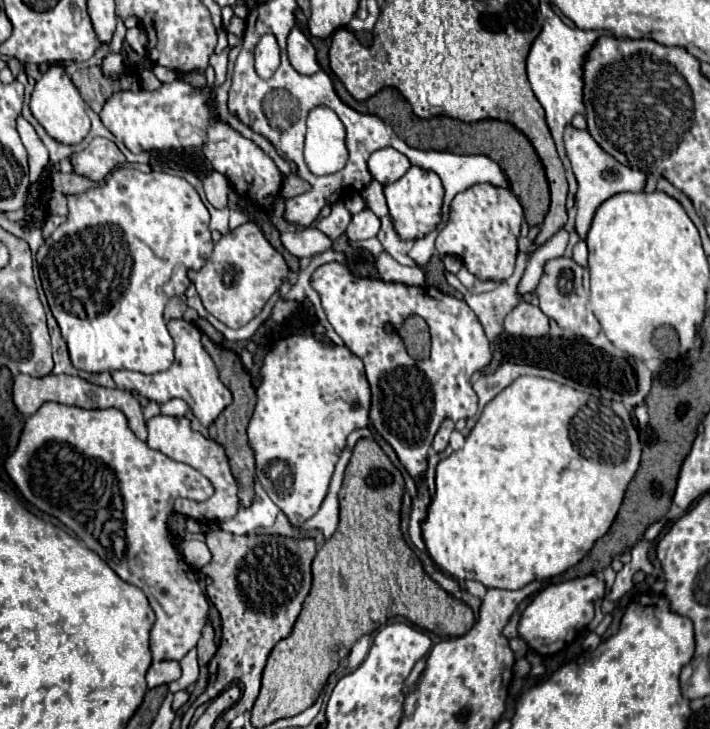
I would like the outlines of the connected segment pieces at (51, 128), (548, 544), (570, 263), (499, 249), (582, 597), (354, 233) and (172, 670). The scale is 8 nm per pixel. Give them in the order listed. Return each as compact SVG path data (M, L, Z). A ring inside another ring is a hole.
M52 66L42 78L36 82L32 98L30 98L30 110L34 118L44 126L44 130L62 144L78 144L86 138L90 132L90 118L86 116L86 104L72 84L72 80L66 76L62 66Z
M518 376L508 388L504 388L498 396L494 396L482 410L476 426L466 438L462 450L452 452L448 458L440 460L436 466L436 494L428 506L428 516L422 522L422 536L432 556L434 564L456 580L478 580L486 588L504 588L518 590L532 580L546 580L558 576L578 564L594 546L598 538L602 538L610 524L616 518L616 512L622 504L628 482L634 478L640 464L640 438L632 424L630 410L624 408L622 402L616 400L600 400L600 396L588 396L576 388L568 388L560 382L546 380L540 376Z
M562 256L562 258L550 260L544 266L544 276L536 288L536 294L540 298L540 310L548 318L556 320L560 328L566 328L576 336L584 336L584 338L594 338L600 332L600 322L590 312L590 304L588 304L588 296L590 296L588 268L578 266L572 258ZM584 274L586 274L586 296L584 296ZM554 276L556 276L556 284L554 284Z
M476 184L452 200L450 220L436 238L436 250L440 254L458 256L468 272L480 280L502 282L510 278L514 270L520 226L522 206L510 190L496 188L492 184Z
M584 576L552 584L542 592L538 592L532 598L532 602L526 606L518 622L518 634L540 656L556 654L590 624L590 620L594 618L594 604L600 598L604 598L604 582L598 580L596 576Z
M364 208L360 214L352 216L346 236L350 240L366 240L366 238L376 236L378 230L380 230L380 218L374 212L370 212L368 208Z
M152 662L146 680L148 688L156 688L162 684L170 684L180 678L180 664L178 662Z

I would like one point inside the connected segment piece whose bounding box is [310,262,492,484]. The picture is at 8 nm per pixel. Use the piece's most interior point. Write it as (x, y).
(409, 400)

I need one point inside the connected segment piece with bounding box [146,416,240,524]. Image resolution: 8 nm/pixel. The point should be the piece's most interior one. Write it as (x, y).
(172, 436)

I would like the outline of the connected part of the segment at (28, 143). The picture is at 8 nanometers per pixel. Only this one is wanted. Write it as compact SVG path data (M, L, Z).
M20 116L18 118L18 132L20 138L28 150L28 162L30 162L30 182L38 182L42 178L42 172L50 166L48 150L34 132L34 128Z

